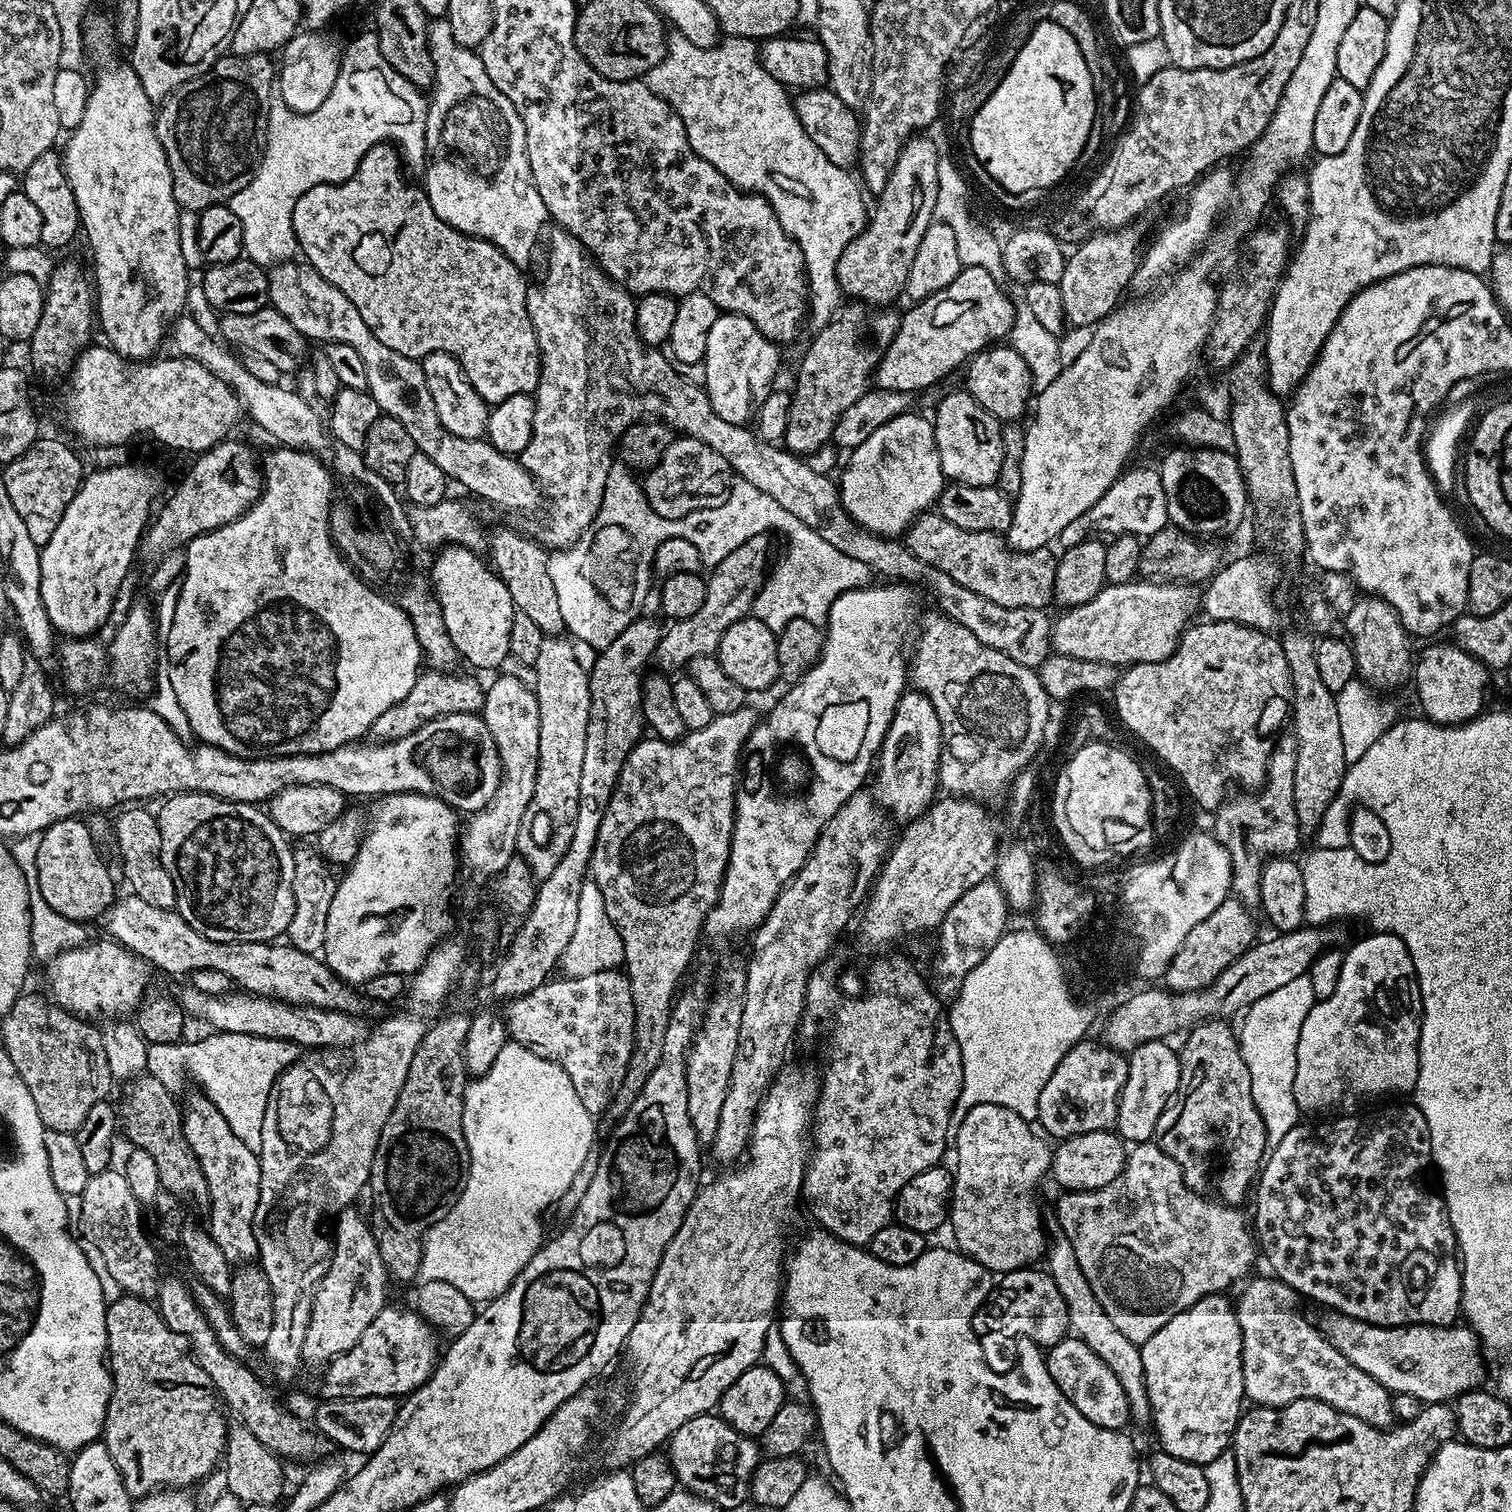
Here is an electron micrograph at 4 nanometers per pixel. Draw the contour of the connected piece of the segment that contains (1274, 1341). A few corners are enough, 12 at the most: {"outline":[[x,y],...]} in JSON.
{"outline":[[1271,1274],[1235,1301],[1244,1395],[1334,1406],[1375,1428],[1393,1393]]}

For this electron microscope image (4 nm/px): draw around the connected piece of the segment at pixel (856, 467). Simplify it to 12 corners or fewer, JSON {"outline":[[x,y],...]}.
{"outline":[[903,416],[851,449],[840,502],[903,537],[946,487],[932,420]]}

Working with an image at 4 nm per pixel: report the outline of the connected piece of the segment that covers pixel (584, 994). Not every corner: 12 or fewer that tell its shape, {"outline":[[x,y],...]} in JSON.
{"outline":[[620,970],[550,978],[503,1005],[513,1044],[607,1113],[634,1046]]}

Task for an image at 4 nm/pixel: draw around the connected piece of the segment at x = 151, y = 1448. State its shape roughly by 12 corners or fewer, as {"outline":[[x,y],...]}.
{"outline":[[155,1303],[106,1307],[102,1443],[133,1498],[221,1463],[212,1379]]}

